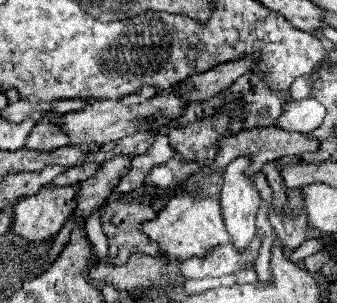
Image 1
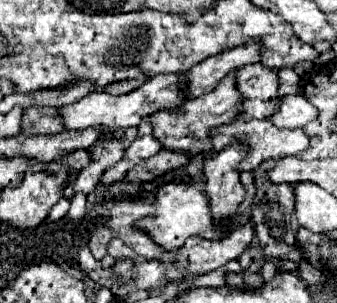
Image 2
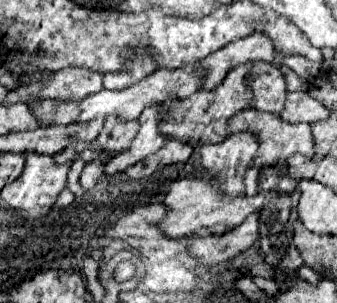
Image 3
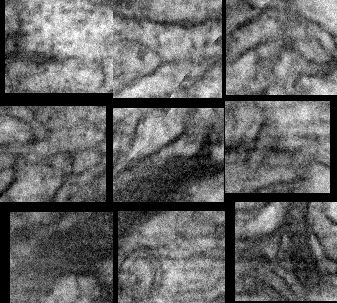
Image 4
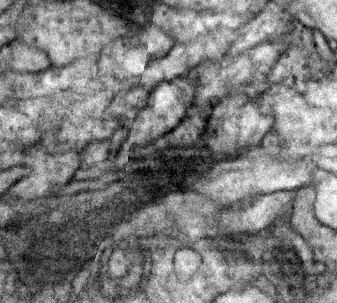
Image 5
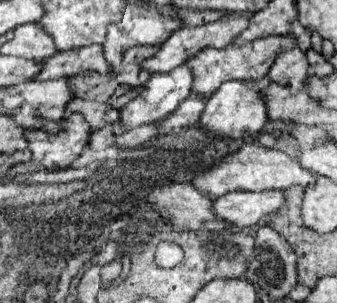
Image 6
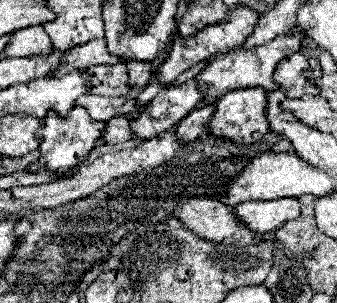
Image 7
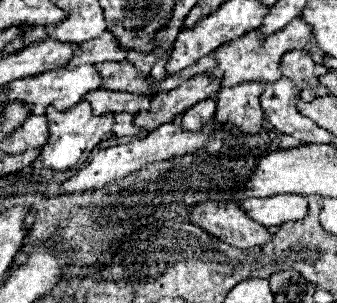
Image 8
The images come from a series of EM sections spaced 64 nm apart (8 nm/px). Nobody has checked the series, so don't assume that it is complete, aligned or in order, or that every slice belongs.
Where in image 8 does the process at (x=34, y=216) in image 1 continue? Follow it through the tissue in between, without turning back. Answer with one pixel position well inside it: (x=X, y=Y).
(x=72, y=135)

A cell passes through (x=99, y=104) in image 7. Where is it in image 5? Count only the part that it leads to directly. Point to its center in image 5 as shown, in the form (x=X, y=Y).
(x=81, y=131)

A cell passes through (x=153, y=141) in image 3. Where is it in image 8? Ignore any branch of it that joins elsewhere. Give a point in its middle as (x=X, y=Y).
(x=165, y=107)

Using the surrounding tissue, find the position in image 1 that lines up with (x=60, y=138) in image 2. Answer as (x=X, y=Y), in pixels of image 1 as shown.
(x=75, y=142)

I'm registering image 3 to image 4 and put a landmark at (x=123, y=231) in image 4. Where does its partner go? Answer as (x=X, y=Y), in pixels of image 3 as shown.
(x=108, y=231)

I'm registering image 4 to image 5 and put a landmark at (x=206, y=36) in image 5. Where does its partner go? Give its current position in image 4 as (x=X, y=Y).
(x=193, y=53)

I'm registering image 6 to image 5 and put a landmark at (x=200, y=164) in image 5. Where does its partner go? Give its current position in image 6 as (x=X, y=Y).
(x=188, y=158)

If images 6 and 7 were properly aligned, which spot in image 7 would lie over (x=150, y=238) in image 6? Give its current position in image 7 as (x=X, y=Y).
(x=163, y=257)

